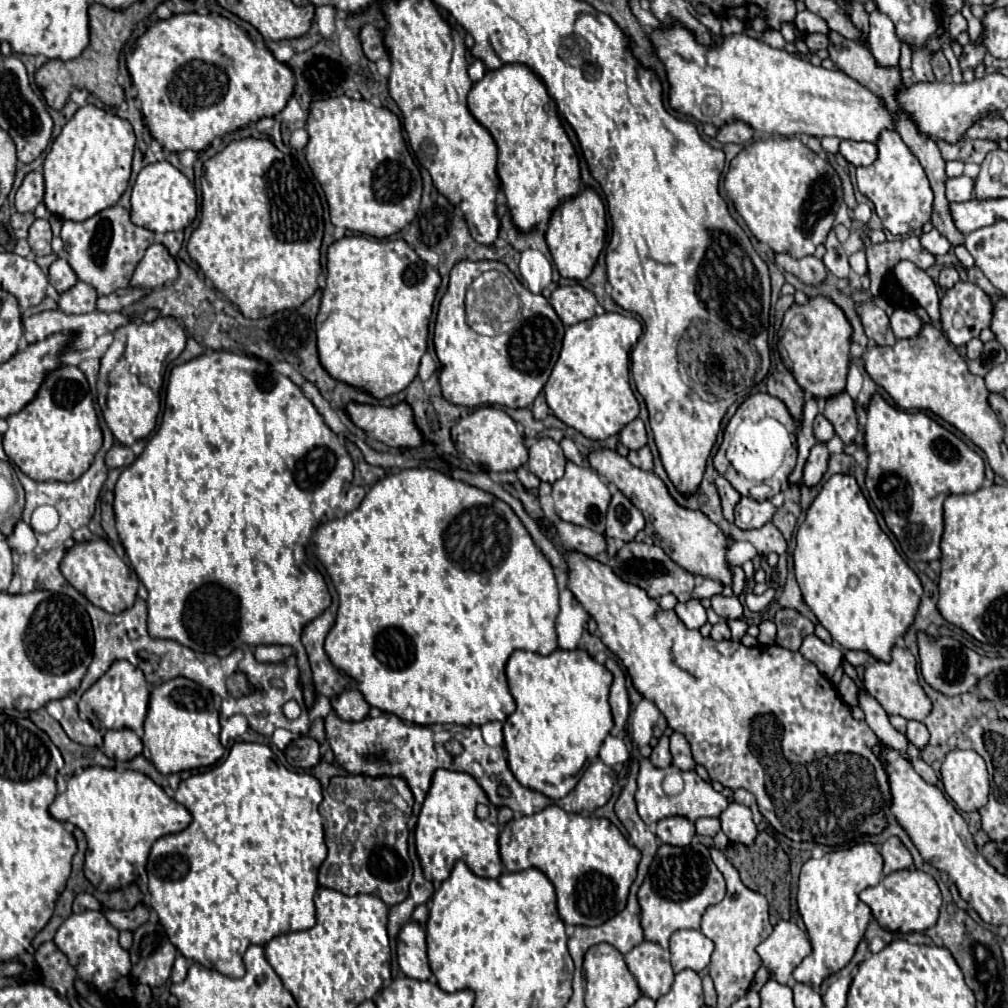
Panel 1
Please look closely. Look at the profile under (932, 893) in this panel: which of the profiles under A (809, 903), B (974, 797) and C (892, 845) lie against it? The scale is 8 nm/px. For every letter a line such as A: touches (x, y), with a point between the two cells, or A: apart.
A: touches (865, 902)
B: apart
C: touches (898, 870)

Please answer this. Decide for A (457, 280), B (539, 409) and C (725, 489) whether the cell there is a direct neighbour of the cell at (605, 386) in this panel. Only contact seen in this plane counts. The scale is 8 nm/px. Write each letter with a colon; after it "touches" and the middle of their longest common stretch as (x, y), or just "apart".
A: touches (557, 358)
B: touches (546, 401)
C: apart

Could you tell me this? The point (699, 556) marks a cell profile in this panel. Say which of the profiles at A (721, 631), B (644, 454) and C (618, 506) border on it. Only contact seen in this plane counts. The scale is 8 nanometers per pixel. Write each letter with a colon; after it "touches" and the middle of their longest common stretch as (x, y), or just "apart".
A: apart
B: touches (638, 466)
C: touches (631, 501)

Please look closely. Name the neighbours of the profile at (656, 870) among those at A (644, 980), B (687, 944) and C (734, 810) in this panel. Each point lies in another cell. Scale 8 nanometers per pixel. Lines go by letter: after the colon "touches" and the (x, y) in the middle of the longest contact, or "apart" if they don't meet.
A: touches (657, 943)
B: touches (679, 930)
C: apart

